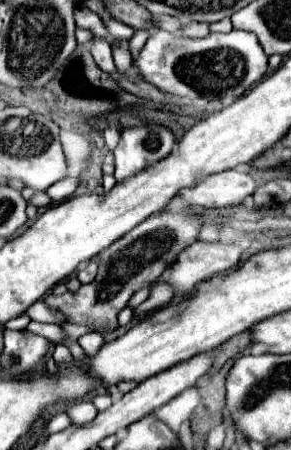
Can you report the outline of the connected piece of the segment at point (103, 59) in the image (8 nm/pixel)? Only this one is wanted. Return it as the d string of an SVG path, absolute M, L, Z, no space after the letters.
M98 38L98 40L94 42L94 46L92 46L92 56L94 56L96 64L98 64L103 72L111 75L117 71L114 60L112 60L112 48L110 42Z

